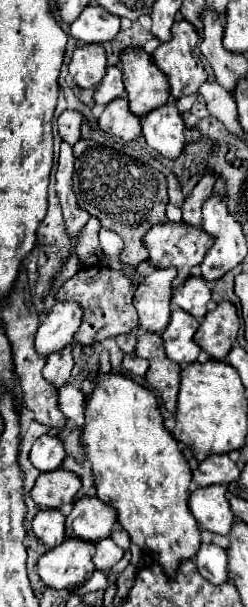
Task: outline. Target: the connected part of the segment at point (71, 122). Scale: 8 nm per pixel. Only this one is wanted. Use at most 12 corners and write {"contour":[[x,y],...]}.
{"contour":[[65,110],[57,118],[59,136],[75,144],[81,138],[81,112]]}

